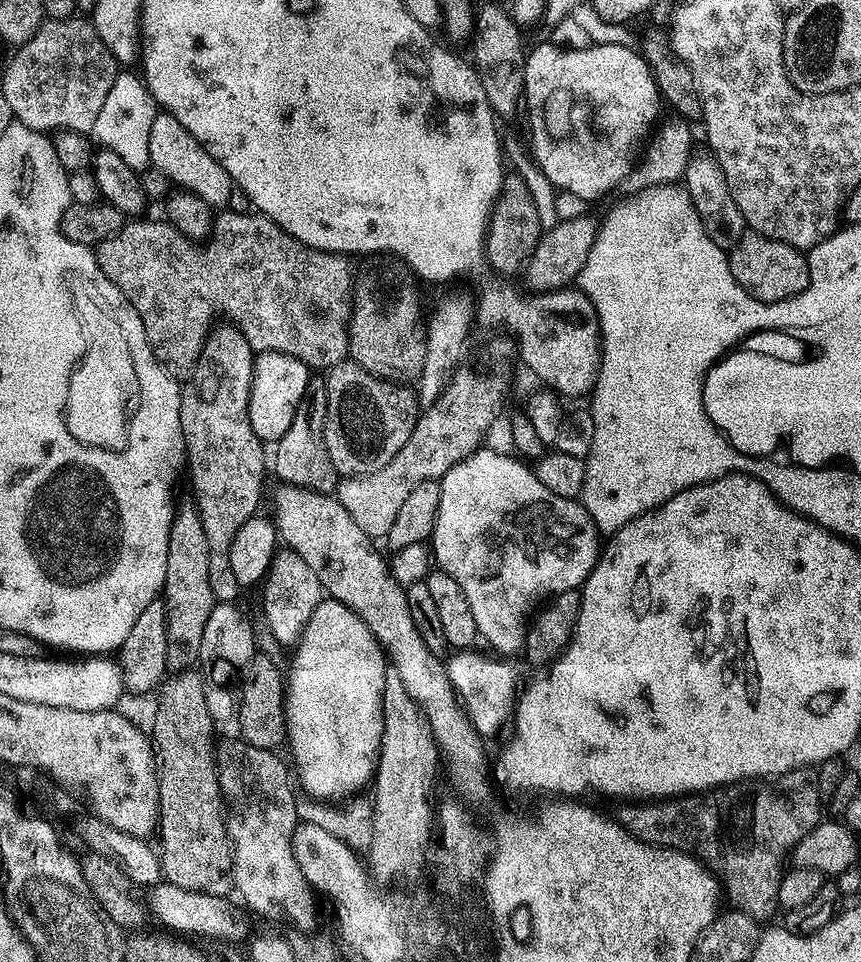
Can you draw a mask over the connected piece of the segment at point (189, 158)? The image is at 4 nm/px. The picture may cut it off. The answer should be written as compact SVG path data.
M165 111L157 113L150 128L149 151L151 167L157 172L166 174L173 185L183 191L194 193L214 210L227 207L230 193L235 188L230 174L226 173L220 162L210 157L205 147L170 113Z

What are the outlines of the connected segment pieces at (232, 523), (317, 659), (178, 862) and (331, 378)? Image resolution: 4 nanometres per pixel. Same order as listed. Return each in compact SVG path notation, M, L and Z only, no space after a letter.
M224 322L224 325L213 327L209 331L208 336L204 340L204 345L200 351L200 357L196 359L195 364L190 369L192 377L182 384L180 394L180 413L182 414L182 434L184 435L184 454L186 457L186 476L192 479L192 496L191 499L196 505L196 513L202 518L202 530L206 532L206 546L210 548L210 590L216 595L217 601L232 602L237 598L236 595L242 592L240 583L234 578L234 569L230 566L230 542L234 542L234 534L242 527L242 522L246 522L252 516L257 515L260 504L260 483L264 480L264 464L266 468L266 456L264 460L265 445L258 438L258 434L254 434L254 430L250 426L250 418L248 417L248 399L250 398L250 390L252 389L252 362L254 353L250 342L240 333L240 329L231 323Z
M325 598L314 610L314 614L310 614L310 620L306 622L300 639L294 645L294 651L296 653L292 656L292 665L286 668L286 748L292 751L291 763L294 765L299 787L301 784L313 801L340 802L338 800L343 798L344 792L360 792L367 784L369 787L376 774L384 730L384 649L380 647L366 622L362 622L362 618L354 614L354 610L350 610L342 602Z
M188 670L183 674L175 675L159 689L160 701L156 704L156 713L152 716L152 728L150 727L150 739L152 747L156 749L156 763L158 765L158 775L160 777L160 818L158 821L158 855L160 858L160 871L163 879L174 886L182 886L182 890L194 890L202 894L214 894L215 896L231 897L234 892L232 882L232 842L228 839L228 825L226 823L226 805L220 794L220 783L216 773L216 754L214 751L214 740L212 744L213 720L206 708L206 684L195 676L195 671Z
M346 358L341 364L335 364L327 369L326 383L328 385L328 401L326 402L326 418L324 419L324 437L326 450L330 450L330 462L334 462L337 473L341 477L365 476L371 472L382 470L406 446L410 434L416 425L416 418L422 408L418 396L411 387L400 382L383 380L357 364L355 360Z

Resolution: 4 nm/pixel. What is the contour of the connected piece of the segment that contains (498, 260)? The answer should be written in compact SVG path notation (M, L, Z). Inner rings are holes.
M505 175L500 193L492 205L492 215L488 217L488 231L486 233L486 259L492 263L493 273L503 274L512 278L519 273L536 249L540 241L540 208L532 197L532 188L520 176Z

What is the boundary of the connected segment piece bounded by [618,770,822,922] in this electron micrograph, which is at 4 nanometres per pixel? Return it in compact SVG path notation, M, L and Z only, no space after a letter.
M797 770L789 772L788 775L779 777L775 782L741 782L739 784L730 784L722 788L713 788L703 794L689 794L683 798L672 798L667 802L632 802L621 810L618 815L619 823L628 829L628 833L635 836L637 840L643 840L645 844L655 844L657 848L674 848L678 852L691 854L704 865L707 871L718 877L722 885L722 892L728 895L728 900L733 909L738 912L744 912L751 916L757 922L764 922L767 916L772 916L778 912L778 888L784 877L786 865L789 863L792 851L802 842L802 838L807 832L821 823L820 799L822 793L816 784L815 775L808 770Z

